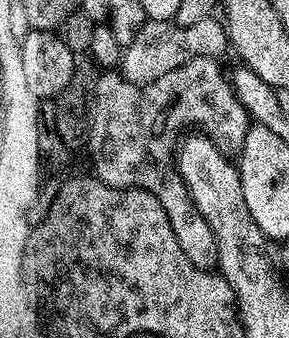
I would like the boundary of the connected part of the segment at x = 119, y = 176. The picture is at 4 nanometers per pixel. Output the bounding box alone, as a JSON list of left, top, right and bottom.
[86,57,253,270]

